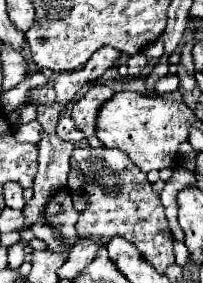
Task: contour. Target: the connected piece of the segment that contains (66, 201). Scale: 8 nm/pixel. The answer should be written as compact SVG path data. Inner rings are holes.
M63 188L57 194L53 194L53 198L49 198L47 206L45 206L45 220L49 222L49 226L57 232L63 234L63 240L73 246L77 240L77 232L75 232L75 224L77 224L79 212L73 210L71 204L71 194Z

